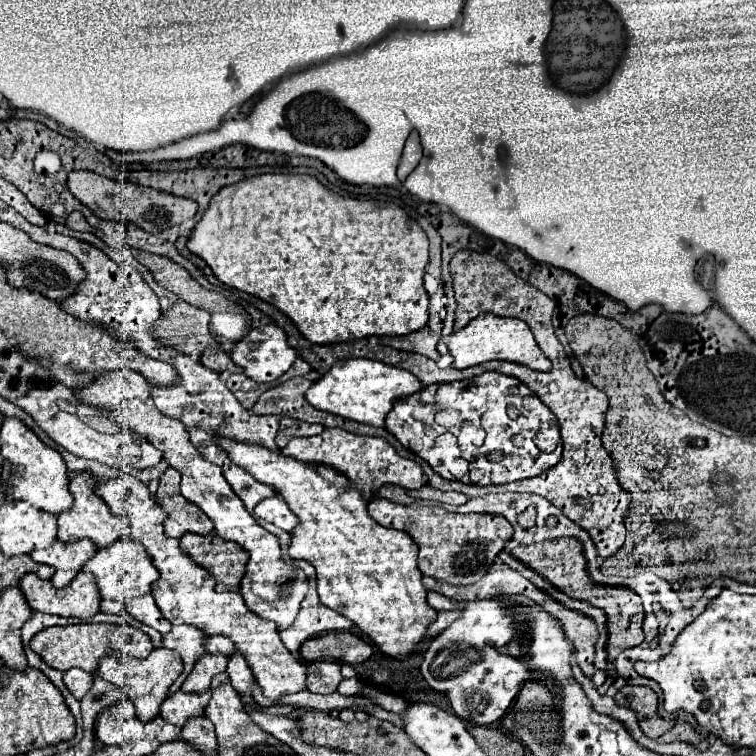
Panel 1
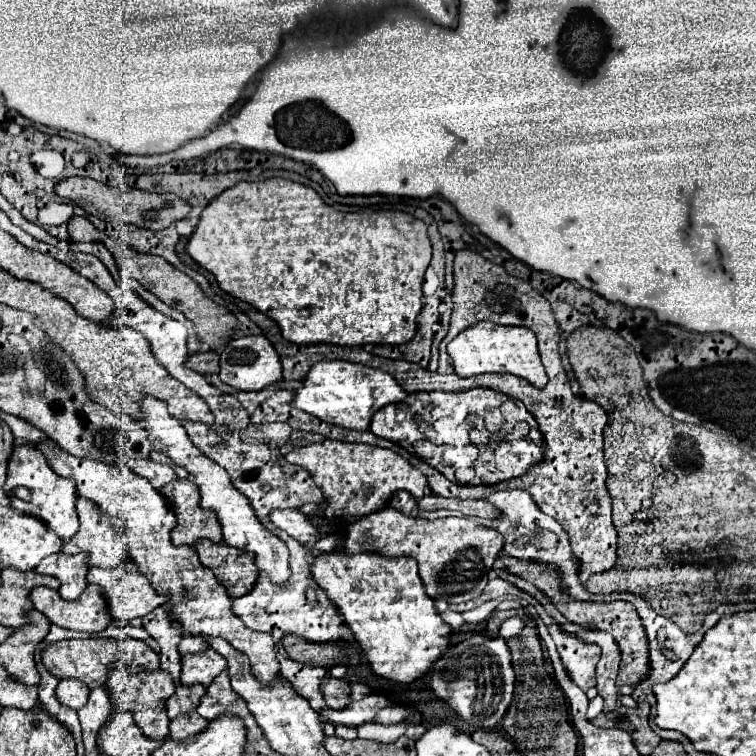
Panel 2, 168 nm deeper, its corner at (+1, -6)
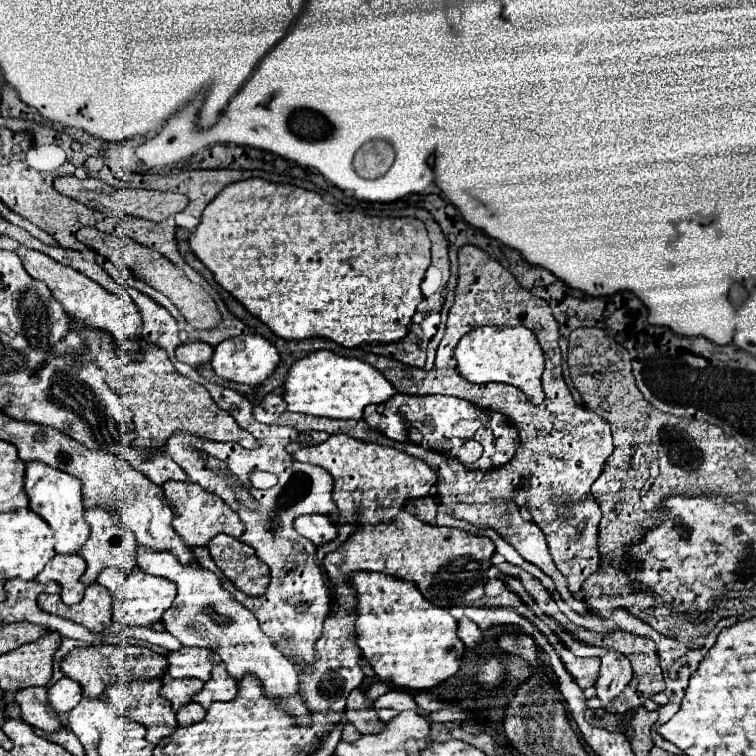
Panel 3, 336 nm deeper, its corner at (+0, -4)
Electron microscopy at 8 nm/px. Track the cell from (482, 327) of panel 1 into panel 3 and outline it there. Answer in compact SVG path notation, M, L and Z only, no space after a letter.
M477 327L463 335L455 347L457 371L471 383L509 383L519 387L531 403L539 405L545 397L541 387L543 351L537 337L527 327Z

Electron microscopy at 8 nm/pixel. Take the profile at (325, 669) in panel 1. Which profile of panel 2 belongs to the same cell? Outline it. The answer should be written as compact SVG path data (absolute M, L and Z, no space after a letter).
M328 679L328 683L322 687L326 705L330 709L344 709L350 703L350 685L344 679Z

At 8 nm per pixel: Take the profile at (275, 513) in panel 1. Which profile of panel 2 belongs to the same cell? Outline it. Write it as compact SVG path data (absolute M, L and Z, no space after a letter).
M278 509L278 511L272 511L270 519L272 519L272 523L276 527L284 529L290 537L300 541L302 545L316 543L322 537L320 529L316 525L312 525L312 521L304 513L296 511L296 509L282 509L282 511Z

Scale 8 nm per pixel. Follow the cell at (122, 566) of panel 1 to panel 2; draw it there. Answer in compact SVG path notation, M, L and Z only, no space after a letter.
M134 563L120 565L120 567L114 567L114 569L90 567L88 569L88 583L96 583L104 589L112 620L119 621L121 625L127 624L128 621L132 621L136 617L144 617L144 615L152 613L156 607L160 607L168 601L166 595L160 595L160 593L154 591L150 581L138 571L138 567Z

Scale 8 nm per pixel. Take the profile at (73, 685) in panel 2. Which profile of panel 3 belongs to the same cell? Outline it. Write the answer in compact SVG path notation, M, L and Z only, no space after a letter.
M61 677L51 689L49 689L49 703L57 713L71 711L79 701L83 699L81 685L69 677Z

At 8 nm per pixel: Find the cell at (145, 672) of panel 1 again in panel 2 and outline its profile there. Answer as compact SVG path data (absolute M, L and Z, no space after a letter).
M116 669L110 673L106 681L108 689L112 691L112 705L118 711L130 711L134 715L136 725L142 729L142 733L150 739L166 739L170 735L168 729L168 715L166 715L166 699L174 693L174 683L170 673L164 671L150 671L150 673L128 673L126 669Z

